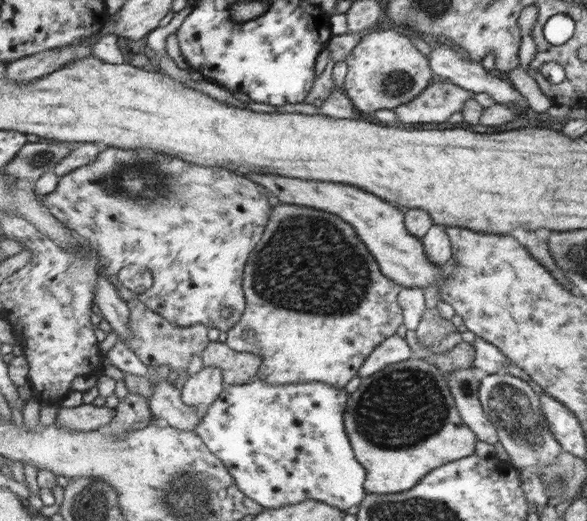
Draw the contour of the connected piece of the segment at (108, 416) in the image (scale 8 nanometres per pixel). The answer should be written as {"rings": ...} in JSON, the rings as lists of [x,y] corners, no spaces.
{"rings":[[[81,404],[79,407],[63,407],[58,409],[56,422],[59,426],[71,431],[93,431],[106,429],[117,417],[118,409],[109,407],[95,407],[95,405]]]}

